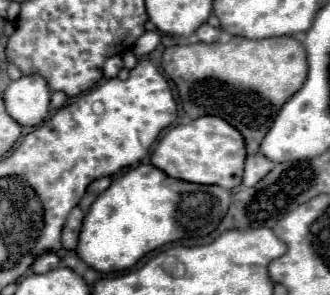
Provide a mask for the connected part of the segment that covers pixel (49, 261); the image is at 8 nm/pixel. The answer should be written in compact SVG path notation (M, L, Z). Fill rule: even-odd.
M46 252L46 254L36 258L36 262L32 264L32 270L36 274L44 274L44 272L48 272L52 268L58 268L58 266L60 266L60 258L54 252Z

